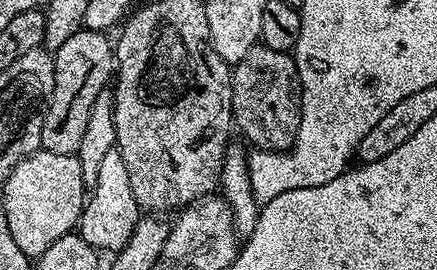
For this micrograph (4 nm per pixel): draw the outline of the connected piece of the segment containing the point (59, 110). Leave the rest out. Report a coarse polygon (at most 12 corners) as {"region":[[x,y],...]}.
{"region":[[83,27],[53,54],[45,152],[77,154],[116,73],[105,32]]}

